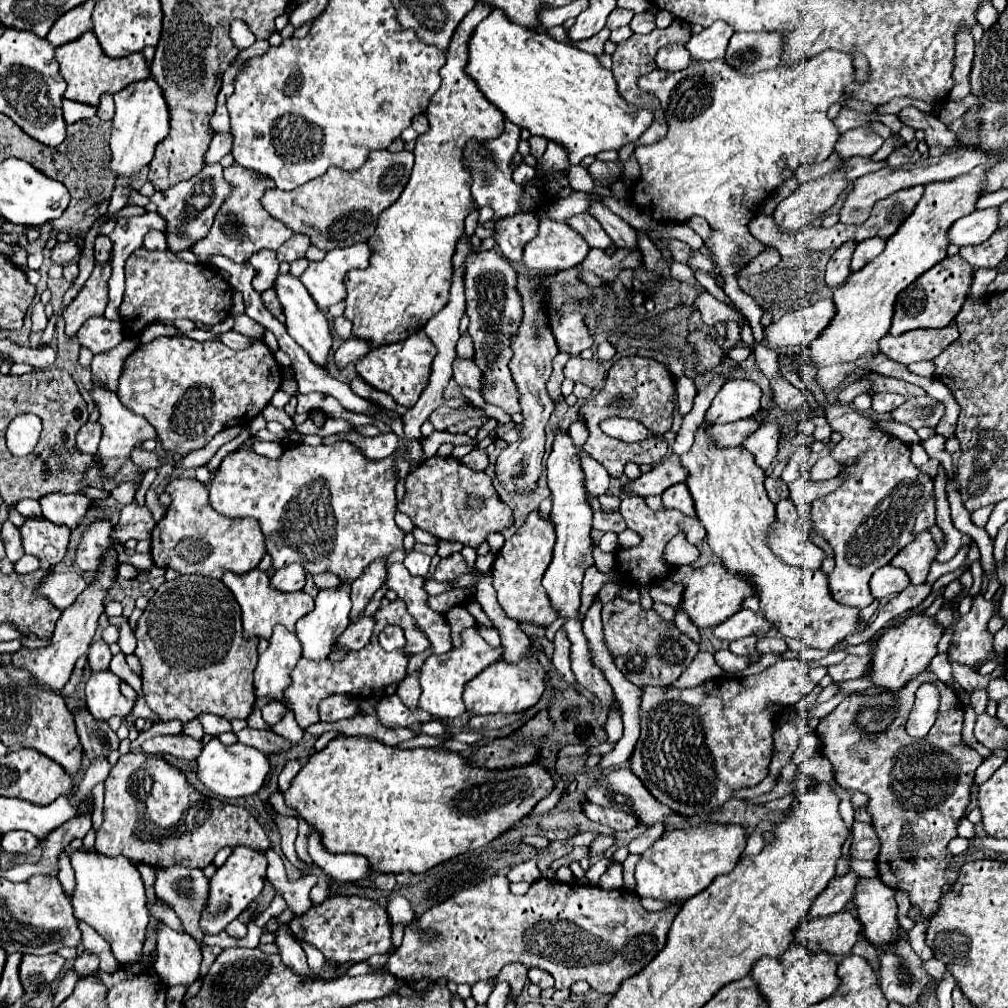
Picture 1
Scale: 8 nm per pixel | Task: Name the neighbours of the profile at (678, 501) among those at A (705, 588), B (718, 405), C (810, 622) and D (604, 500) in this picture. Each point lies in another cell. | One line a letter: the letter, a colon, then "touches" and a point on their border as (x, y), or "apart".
A: apart
B: apart
C: touches (692, 499)
D: apart

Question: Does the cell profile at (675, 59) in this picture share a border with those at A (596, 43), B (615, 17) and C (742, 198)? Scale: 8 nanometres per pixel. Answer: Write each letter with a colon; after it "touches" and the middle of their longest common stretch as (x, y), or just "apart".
A: apart
B: apart
C: touches (673, 71)

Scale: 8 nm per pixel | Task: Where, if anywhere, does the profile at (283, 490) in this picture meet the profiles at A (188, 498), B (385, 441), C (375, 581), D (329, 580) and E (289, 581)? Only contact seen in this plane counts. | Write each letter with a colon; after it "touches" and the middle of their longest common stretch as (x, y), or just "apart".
A: touches (237, 517)
B: touches (359, 449)
C: touches (366, 566)
D: touches (329, 572)
E: touches (294, 562)

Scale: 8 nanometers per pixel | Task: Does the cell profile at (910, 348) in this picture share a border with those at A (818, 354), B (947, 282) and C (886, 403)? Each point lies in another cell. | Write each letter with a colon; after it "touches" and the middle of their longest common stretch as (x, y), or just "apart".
A: touches (885, 354)
B: touches (920, 328)
C: apart

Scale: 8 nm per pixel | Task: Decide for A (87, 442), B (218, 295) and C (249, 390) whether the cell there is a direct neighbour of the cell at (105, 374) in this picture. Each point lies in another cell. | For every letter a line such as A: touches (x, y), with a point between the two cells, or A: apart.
A: apart
B: touches (130, 334)
C: touches (123, 365)

